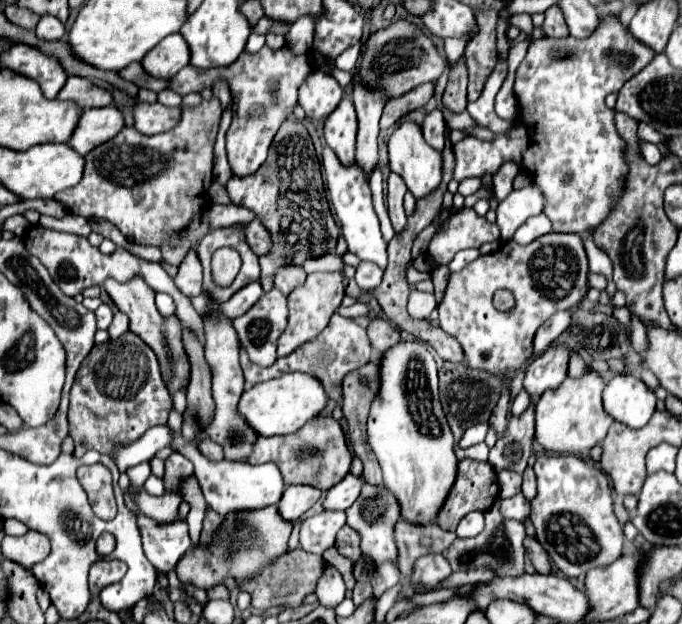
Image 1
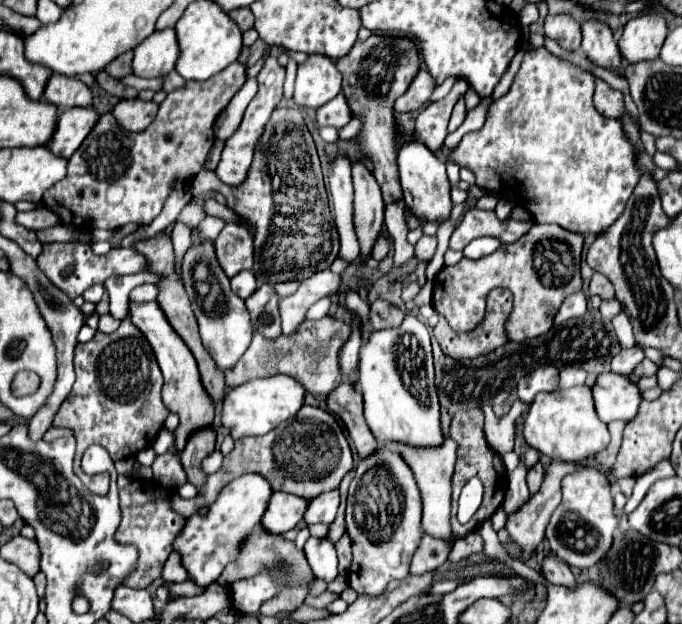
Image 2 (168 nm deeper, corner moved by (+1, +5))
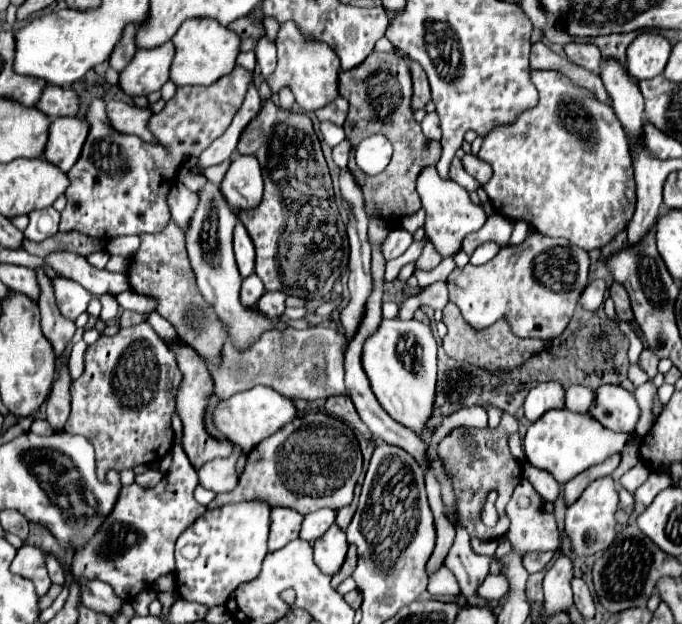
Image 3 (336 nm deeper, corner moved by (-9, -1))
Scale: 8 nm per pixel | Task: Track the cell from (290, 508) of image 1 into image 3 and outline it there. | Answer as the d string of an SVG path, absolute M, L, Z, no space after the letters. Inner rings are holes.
M287 507L271 509L271 531L269 531L269 551L285 547L289 541L299 537L303 515Z

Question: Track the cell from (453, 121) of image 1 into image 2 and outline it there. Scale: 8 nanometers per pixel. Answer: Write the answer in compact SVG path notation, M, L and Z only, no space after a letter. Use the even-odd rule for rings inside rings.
M419 69L413 83L409 85L409 91L405 95L401 95L401 99L397 99L395 103L395 111L397 113L405 113L405 111L417 111L421 105L427 103L429 95L433 93L433 81L429 79L427 71Z

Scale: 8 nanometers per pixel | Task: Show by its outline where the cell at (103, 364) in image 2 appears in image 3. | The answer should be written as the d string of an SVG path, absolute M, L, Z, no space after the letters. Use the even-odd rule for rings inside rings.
M139 323L129 329L121 329L113 337L101 335L93 345L89 345L85 355L85 371L71 387L71 415L64 431L81 433L95 447L97 477L105 483L105 473L109 469L123 471L137 465L149 465L159 461L173 447L173 427L171 417L175 413L175 393L181 381L181 373L175 363L175 355L169 351L167 343L147 325Z

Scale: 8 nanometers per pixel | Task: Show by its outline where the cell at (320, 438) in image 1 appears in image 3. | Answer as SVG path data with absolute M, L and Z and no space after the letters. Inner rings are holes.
M313 411L297 417L297 421L261 441L247 455L237 487L231 493L219 493L207 509L257 497L267 501L271 507L291 507L301 515L309 515L323 507L341 509L351 503L361 471L363 457L353 429L337 417Z

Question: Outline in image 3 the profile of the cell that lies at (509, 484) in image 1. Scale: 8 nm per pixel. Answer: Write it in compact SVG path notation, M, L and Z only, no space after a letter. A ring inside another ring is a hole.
M541 233L527 237L521 245L503 247L489 263L455 269L449 279L449 301L455 303L463 319L477 331L507 317L517 337L553 339L569 325L577 299L587 287L589 255L567 239L553 239Z

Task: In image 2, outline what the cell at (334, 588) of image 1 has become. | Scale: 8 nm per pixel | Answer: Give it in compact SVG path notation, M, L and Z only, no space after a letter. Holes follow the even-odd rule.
M309 537L305 543L305 557L317 579L325 579L329 583L337 577L337 553L335 545L327 537Z

